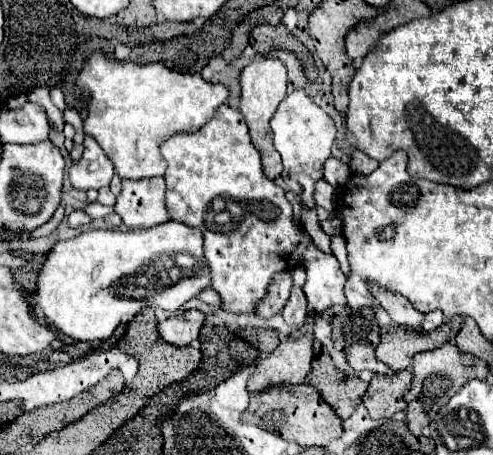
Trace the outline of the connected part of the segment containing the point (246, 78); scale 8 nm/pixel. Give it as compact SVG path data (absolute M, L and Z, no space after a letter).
M262 59L254 61L248 67L244 67L240 75L240 87L242 87L242 97L240 97L240 111L248 123L250 137L254 147L262 155L262 165L264 173L268 179L278 179L282 173L282 161L280 153L274 149L272 143L272 133L270 133L270 119L276 113L280 101L286 97L286 87L288 87L288 77L286 77L286 67L280 59Z

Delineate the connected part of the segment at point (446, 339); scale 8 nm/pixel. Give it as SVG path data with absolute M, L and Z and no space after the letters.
M454 317L432 333L420 333L416 329L406 329L394 323L382 331L382 341L376 349L376 357L394 371L406 369L416 353L452 343L460 325L462 317Z

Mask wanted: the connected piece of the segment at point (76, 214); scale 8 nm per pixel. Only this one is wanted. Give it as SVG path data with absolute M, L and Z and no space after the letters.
M83 210L73 211L68 215L68 224L71 228L79 228L93 221L92 217Z

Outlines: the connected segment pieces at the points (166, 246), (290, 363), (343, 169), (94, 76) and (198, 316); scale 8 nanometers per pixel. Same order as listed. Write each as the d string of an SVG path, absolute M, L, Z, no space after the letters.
M178 221L136 231L96 229L68 241L58 241L52 247L38 277L38 307L56 331L78 341L94 341L108 339L120 323L128 323L142 307L160 307L176 313L206 287L210 287L210 267L204 257L200 229Z
M308 323L308 331L300 331L300 333L296 333L296 335L292 335L290 339L286 339L286 341L282 341L266 359L262 359L258 365L256 365L256 369L254 369L254 373L250 375L250 379L248 379L248 391L250 393L260 393L260 391L264 391L264 389L268 389L268 387L272 387L272 385L282 385L282 383L290 383L290 385L298 385L298 383L304 383L304 379L306 379L306 375L310 373L310 365L312 365L312 327L310 327L310 323Z
M330 157L326 161L326 167L324 167L324 179L332 187L342 187L350 179L350 167L344 161Z
M92 53L92 57L84 63L84 69L78 75L78 93L90 91L92 99L88 103L88 117L84 119L84 133L92 135L110 161L116 167L120 177L128 179L142 179L142 177L156 177L166 173L166 161L160 155L160 141L176 133L194 133L204 123L214 117L214 111L226 103L228 89L222 83L208 83L202 79L200 73L178 73L170 71L162 63L122 63L116 59L108 59L102 53Z
M198 309L186 311L184 315L172 315L158 325L158 333L166 343L172 345L190 345L198 339L200 327L204 323L204 313Z

